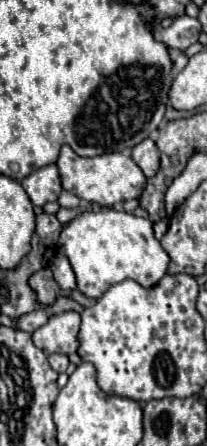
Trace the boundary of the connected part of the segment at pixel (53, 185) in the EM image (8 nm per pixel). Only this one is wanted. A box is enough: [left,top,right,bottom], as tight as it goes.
[20,165,62,207]

